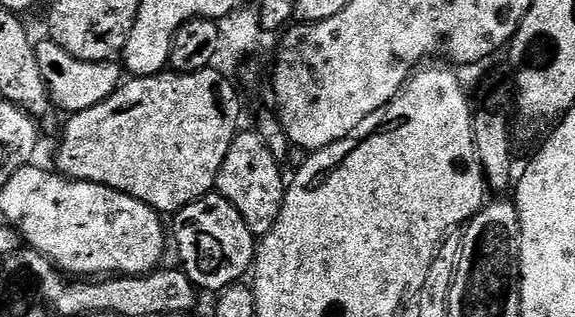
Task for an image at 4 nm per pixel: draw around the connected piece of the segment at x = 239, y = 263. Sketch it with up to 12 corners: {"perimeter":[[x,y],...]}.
{"perimeter":[[219,192],[175,211],[179,265],[201,291],[251,271],[257,239]]}

